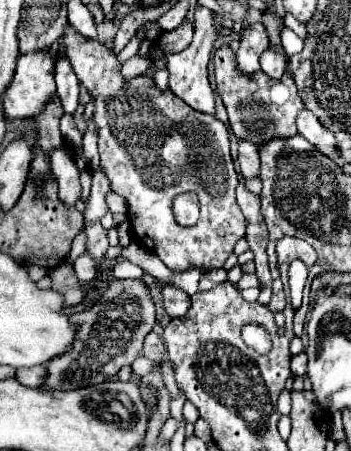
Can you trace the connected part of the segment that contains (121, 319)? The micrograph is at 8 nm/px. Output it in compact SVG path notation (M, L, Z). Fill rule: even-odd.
M126 279L126 281L112 281L108 291L104 291L104 295L100 297L100 303L94 303L90 309L86 309L78 315L72 315L70 319L78 325L78 337L76 337L72 351L68 351L60 359L52 359L44 365L48 377L42 385L42 389L46 389L46 391L74 391L74 389L82 389L82 387L90 387L90 385L100 385L108 377L114 377L124 365L130 365L140 355L144 337L154 327L156 309L154 309L152 297L148 295L148 287L140 279Z

